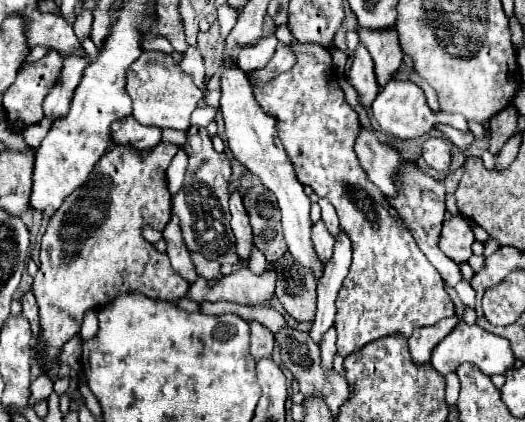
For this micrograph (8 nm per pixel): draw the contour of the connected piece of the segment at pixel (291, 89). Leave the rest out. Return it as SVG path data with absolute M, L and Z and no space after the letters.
M294 44L292 52L296 54L296 64L284 72L272 78L272 82L266 82L266 86L256 86L254 96L262 110L276 118L276 132L280 142L284 144L284 150L294 166L294 174L300 184L310 186L318 196L326 198L338 212L340 228L348 234L352 242L352 264L350 272L342 282L342 288L338 292L336 300L336 330L338 330L338 354L348 356L358 352L362 346L366 346L372 340L378 340L382 336L402 332L406 338L412 334L412 330L422 326L432 326L442 318L448 318L456 314L456 308L450 300L450 296L444 292L444 280L440 278L438 270L420 254L420 248L416 246L412 232L406 230L404 222L392 212L388 202L384 200L384 194L368 180L364 174L352 144L360 130L358 114L346 104L344 92L340 90L336 82L336 74L330 68L332 56L322 46L308 46L308 44Z

